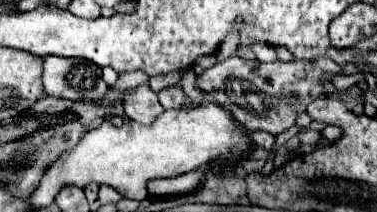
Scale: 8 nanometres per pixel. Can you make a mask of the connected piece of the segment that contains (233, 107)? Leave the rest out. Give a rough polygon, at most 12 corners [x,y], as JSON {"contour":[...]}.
{"contour":[[230,56],[204,70],[246,130],[274,136],[324,96],[330,58],[262,64]]}

